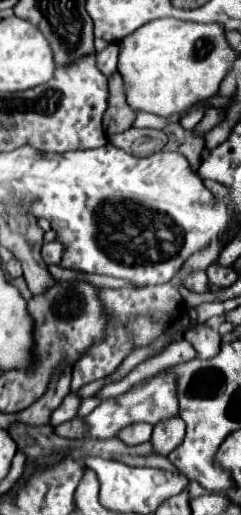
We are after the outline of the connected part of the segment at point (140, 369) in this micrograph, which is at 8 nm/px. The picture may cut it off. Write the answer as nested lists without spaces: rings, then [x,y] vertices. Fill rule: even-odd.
[[[186,339],[175,341],[168,345],[162,353],[137,365],[123,380],[104,386],[96,395],[103,399],[120,395],[144,378],[153,376],[171,366],[192,360],[196,355],[195,349]]]

